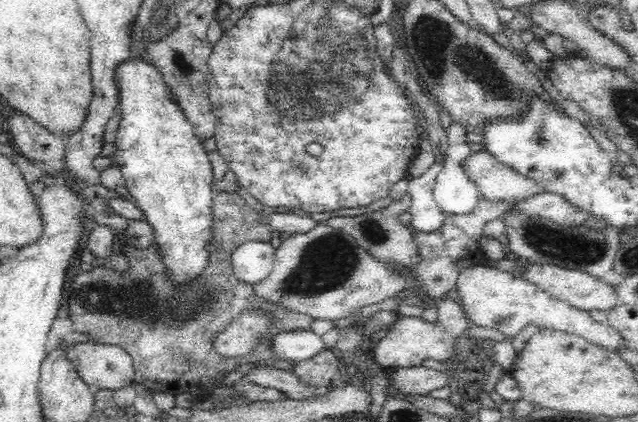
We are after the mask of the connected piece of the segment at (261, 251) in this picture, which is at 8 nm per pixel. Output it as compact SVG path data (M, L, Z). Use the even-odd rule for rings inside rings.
M245 242L231 254L232 272L236 279L247 285L262 282L273 268L273 254L270 243Z

